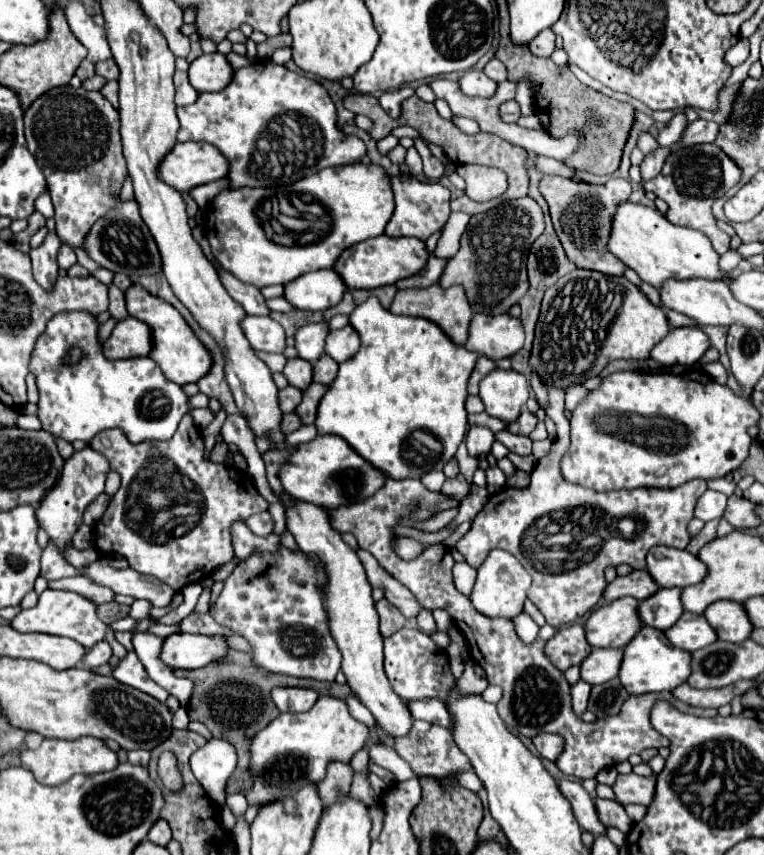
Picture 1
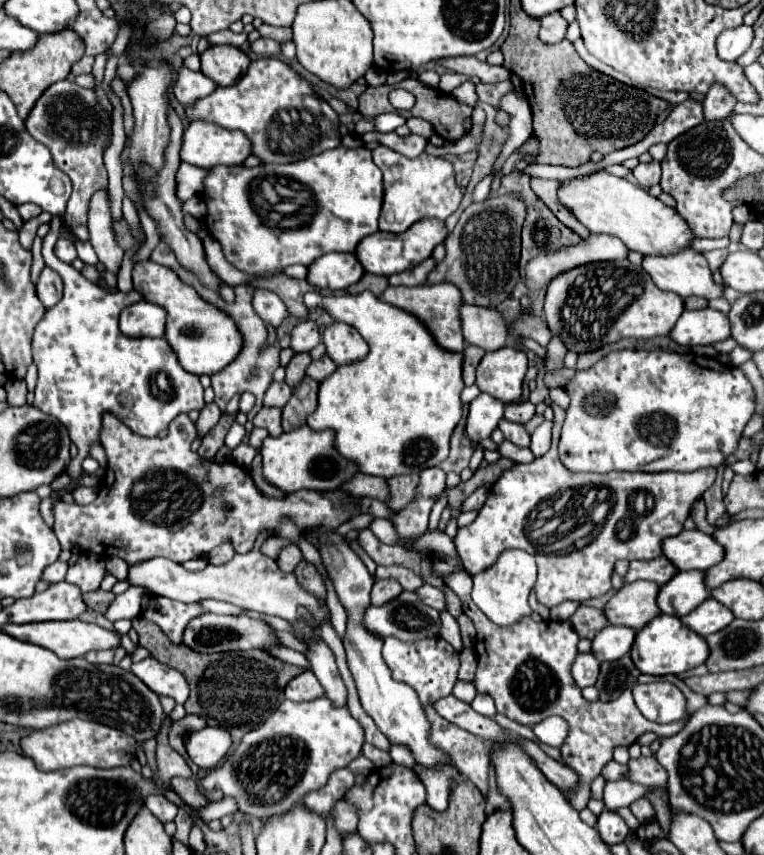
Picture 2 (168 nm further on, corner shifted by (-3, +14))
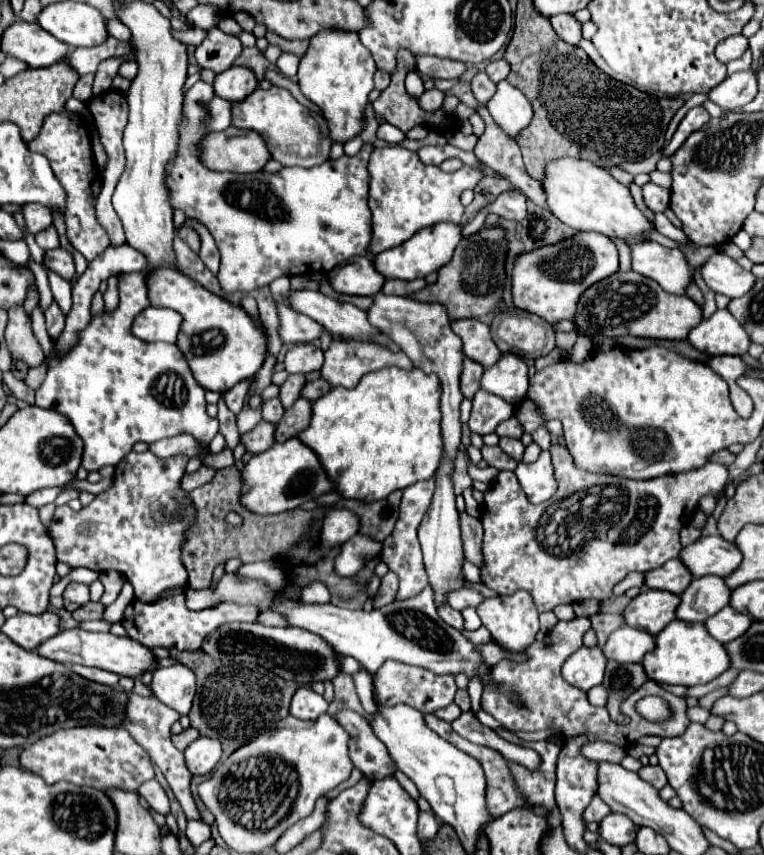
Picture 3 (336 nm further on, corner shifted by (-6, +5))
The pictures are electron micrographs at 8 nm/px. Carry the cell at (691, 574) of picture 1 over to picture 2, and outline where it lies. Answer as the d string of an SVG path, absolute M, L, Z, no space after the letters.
M684 530L674 538L662 540L662 554L678 570L708 570L724 558L724 548L700 530Z

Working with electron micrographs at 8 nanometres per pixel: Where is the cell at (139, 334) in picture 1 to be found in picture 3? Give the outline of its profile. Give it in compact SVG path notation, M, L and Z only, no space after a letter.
M149 305L133 321L133 335L143 341L175 343L181 321L183 321L183 317L173 309Z

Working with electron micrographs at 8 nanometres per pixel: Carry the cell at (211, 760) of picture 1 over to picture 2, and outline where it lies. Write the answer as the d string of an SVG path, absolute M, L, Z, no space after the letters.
M206 726L198 732L192 732L190 740L186 742L190 760L204 770L214 770L220 764L220 760L228 754L230 746L230 732L222 730L220 726Z

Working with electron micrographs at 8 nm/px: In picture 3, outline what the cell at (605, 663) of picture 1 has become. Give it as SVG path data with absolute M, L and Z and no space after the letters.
M623 625L609 635L603 653L607 659L617 659L619 663L639 663L645 657L645 653L653 651L653 647L655 647L653 635Z

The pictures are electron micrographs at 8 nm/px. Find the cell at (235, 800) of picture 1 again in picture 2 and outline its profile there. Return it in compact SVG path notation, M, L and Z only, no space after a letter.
M226 796L226 798L218 800L218 802L212 802L210 806L200 808L200 814L202 814L204 822L210 822L210 820L216 820L216 818L224 818L226 814L236 812L236 810L238 810L238 804L234 802L234 798Z

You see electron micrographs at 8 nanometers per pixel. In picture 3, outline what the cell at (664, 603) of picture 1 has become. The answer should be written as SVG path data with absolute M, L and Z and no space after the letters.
M705 575L693 579L691 585L681 595L681 605L677 607L677 619L697 623L705 621L725 605L729 605L731 589L725 585L723 577Z

